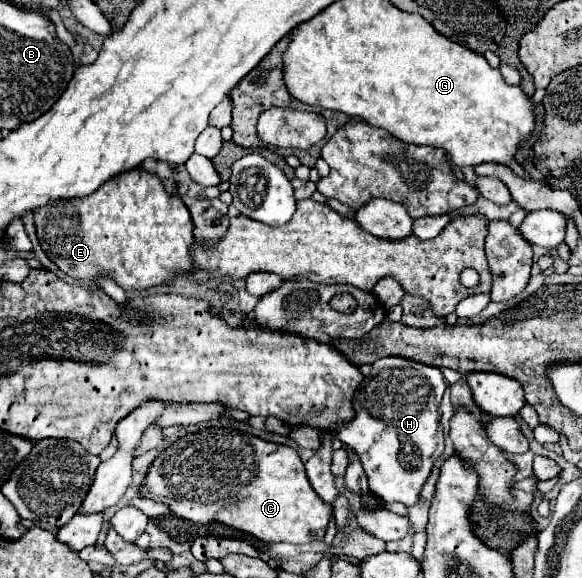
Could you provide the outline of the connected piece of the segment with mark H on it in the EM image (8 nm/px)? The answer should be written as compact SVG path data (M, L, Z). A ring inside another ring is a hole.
M385 356L373 362L371 374L355 390L353 408L357 414L349 424L339 426L339 430L335 430L335 436L359 454L365 474L369 478L369 490L375 496L379 496L383 502L387 504L401 502L405 506L413 506L419 502L423 484L427 482L433 462L437 458L439 432L441 432L439 404L443 392L445 392L445 382L437 366L427 366L399 356Z

